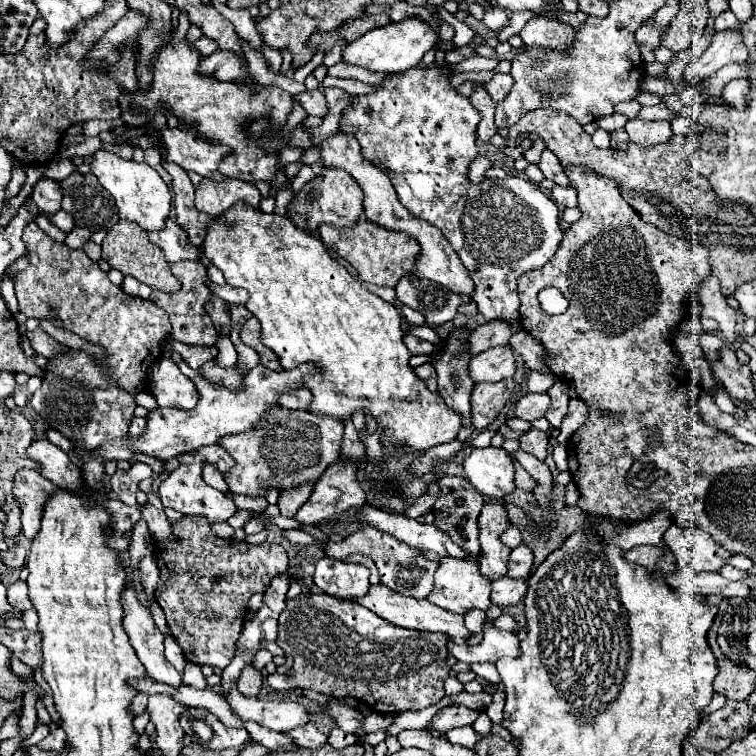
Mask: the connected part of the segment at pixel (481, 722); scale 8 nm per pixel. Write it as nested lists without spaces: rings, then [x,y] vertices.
[[[482,712],[482,714],[478,716],[478,720],[472,724],[472,728],[476,730],[476,734],[478,734],[478,736],[488,736],[488,734],[490,734],[492,722],[490,722],[490,718],[486,716],[486,712]]]

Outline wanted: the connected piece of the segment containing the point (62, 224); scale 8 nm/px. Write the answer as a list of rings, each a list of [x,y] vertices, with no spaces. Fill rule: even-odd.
[[[58,210],[56,214],[50,214],[48,218],[50,218],[50,222],[54,222],[54,224],[56,224],[60,230],[64,230],[64,232],[70,232],[70,230],[74,228],[72,216],[70,216],[68,212],[64,212],[64,210]]]

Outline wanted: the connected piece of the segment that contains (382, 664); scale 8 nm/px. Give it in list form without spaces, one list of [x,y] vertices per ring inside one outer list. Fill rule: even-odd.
[[[300,594],[286,602],[278,618],[280,634],[276,644],[292,658],[290,674],[270,674],[266,680],[276,690],[310,688],[334,698],[356,698],[382,714],[398,714],[404,710],[420,712],[438,704],[444,696],[444,680],[448,678],[446,636],[436,632],[418,632],[388,624],[372,610],[326,594]]]

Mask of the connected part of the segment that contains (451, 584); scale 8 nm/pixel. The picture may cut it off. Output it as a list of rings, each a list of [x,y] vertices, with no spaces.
[[[444,558],[440,560],[440,566],[434,574],[434,588],[432,592],[426,596],[428,602],[464,614],[470,608],[480,608],[480,610],[488,610],[490,606],[490,580],[482,574],[480,566],[474,560],[464,560],[464,558]]]

